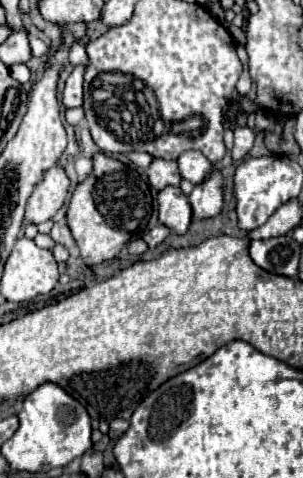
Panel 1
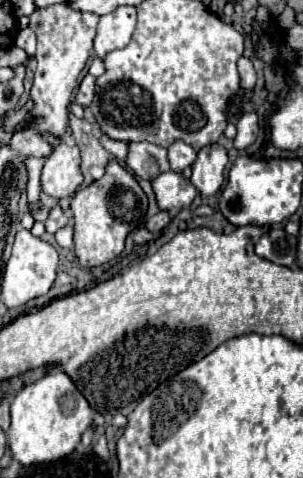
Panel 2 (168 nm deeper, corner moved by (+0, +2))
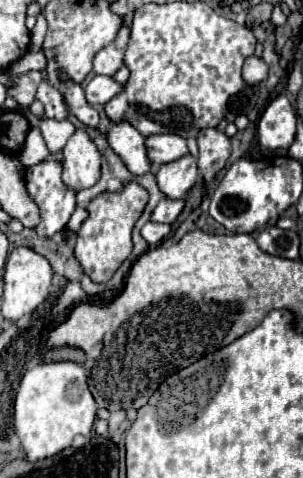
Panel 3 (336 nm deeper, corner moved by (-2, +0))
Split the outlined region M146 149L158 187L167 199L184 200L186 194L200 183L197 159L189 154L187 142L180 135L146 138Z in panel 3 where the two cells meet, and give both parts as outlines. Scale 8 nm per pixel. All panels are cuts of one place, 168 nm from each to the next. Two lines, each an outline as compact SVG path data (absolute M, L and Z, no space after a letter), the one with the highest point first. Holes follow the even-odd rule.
M175 134L146 138L146 149L154 170L189 154L186 140Z
M188 154L178 161L166 163L155 169L155 178L163 196L184 200L186 194L200 183L197 159Z

